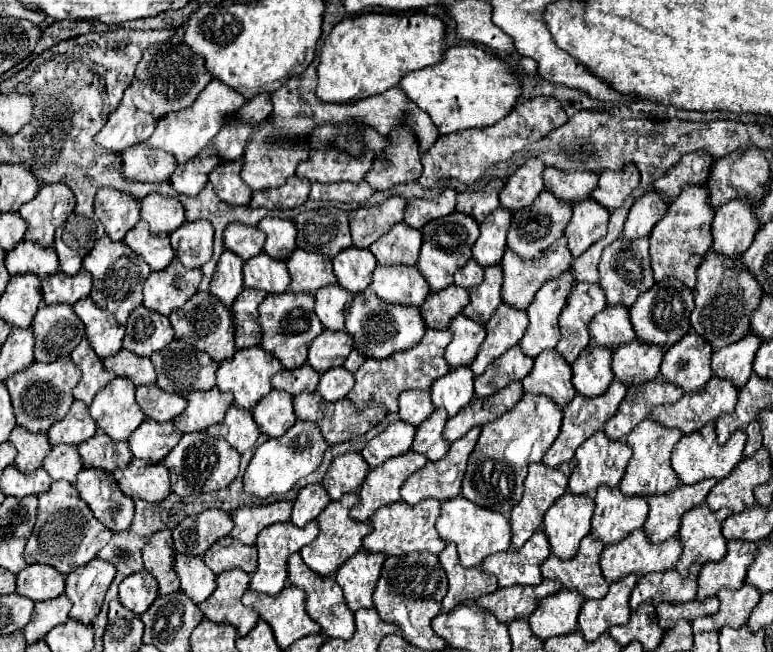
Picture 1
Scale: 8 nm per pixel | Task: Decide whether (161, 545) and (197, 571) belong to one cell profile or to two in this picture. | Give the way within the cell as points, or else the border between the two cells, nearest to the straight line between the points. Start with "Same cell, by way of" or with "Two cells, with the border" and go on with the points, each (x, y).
Two cells, with the border (176, 555), (174, 567), (175, 572), (179, 577), (180, 591)

